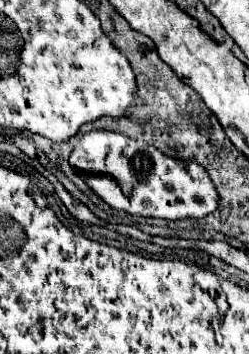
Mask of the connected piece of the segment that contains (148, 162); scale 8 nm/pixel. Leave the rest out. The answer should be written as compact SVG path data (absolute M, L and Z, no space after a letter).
M98 129L80 137L70 165L110 207L133 216L185 219L206 217L218 205L218 193L206 170L195 161L172 159L144 141Z

